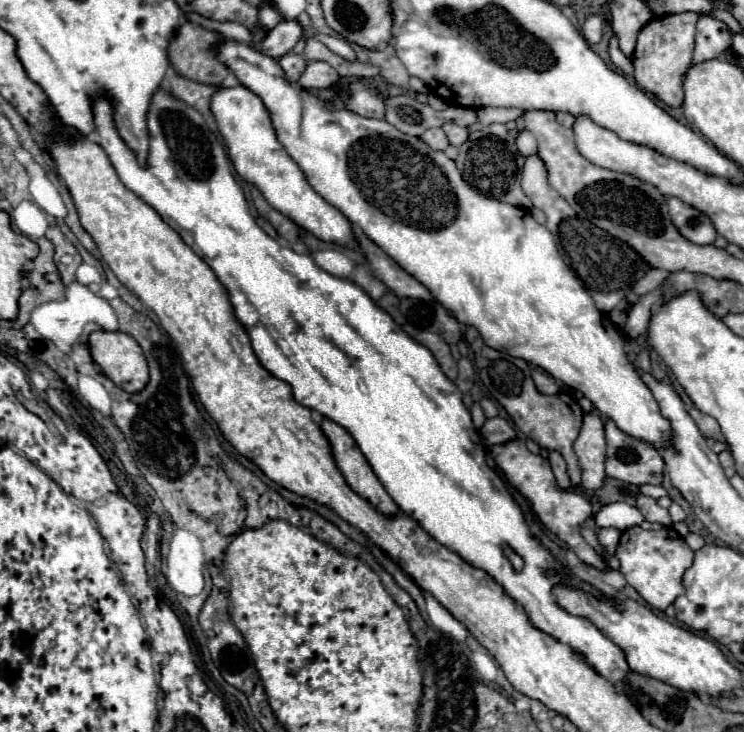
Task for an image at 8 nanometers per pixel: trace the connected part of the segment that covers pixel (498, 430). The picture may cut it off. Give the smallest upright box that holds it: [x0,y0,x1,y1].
[481,417,515,445]

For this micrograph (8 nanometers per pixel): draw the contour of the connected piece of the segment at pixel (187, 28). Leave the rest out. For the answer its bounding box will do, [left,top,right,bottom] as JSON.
[167,21,229,87]

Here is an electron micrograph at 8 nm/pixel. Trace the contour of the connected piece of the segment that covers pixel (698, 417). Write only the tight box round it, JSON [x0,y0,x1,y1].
[689,409,725,443]

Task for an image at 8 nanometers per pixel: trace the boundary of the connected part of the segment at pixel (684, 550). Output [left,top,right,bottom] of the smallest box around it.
[615,527,693,611]

